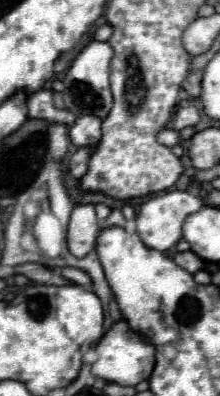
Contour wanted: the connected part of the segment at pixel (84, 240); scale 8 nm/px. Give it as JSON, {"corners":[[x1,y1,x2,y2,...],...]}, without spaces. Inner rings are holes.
{"corners":[[77,204,71,212,67,246,73,256,85,256,95,248,95,238,99,234,99,222,93,204]]}

